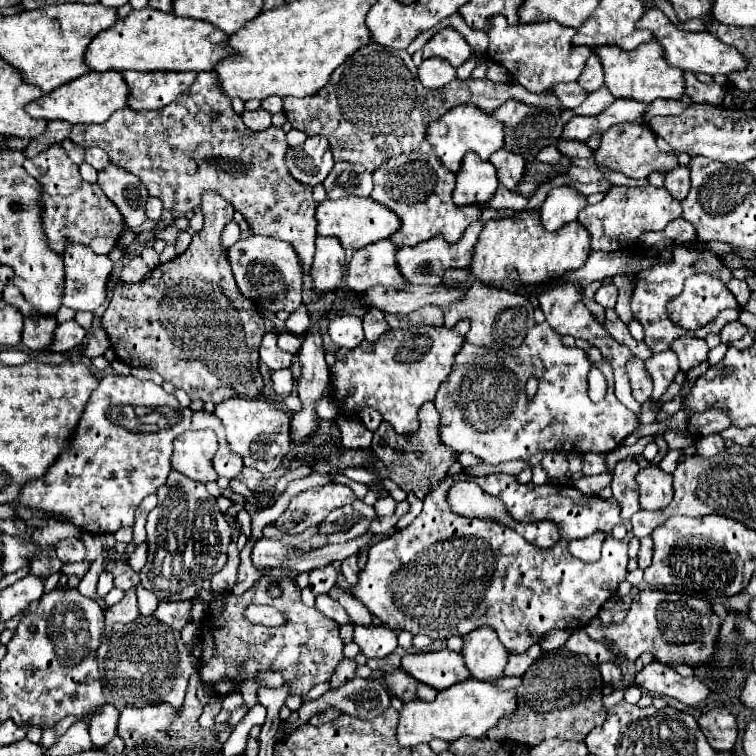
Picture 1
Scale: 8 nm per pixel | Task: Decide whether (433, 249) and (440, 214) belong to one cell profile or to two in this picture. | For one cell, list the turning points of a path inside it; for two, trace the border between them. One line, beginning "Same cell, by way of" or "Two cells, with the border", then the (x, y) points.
Two cells, with the border (406, 246), (416, 246), (416, 244), (421, 244), (439, 235), (442, 235), (446, 242), (455, 244), (462, 238), (465, 231)

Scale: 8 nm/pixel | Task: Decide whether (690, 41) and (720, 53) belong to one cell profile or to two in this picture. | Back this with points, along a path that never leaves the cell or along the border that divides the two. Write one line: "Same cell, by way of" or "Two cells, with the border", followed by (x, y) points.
Same cell, by way of (705, 49)

